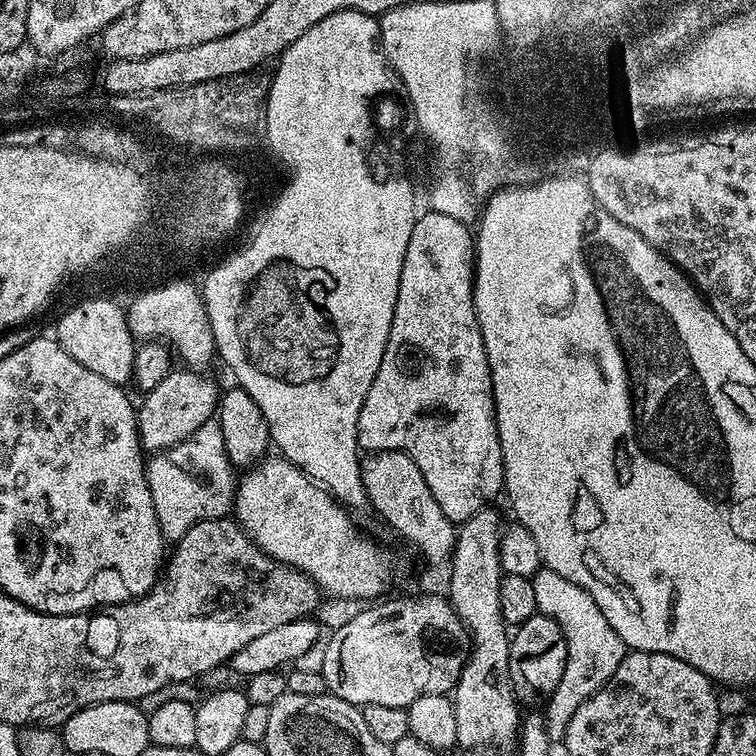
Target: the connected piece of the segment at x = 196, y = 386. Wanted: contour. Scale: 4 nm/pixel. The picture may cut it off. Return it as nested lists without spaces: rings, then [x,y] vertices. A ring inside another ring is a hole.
[[[173,370],[154,390],[143,393],[144,401],[138,404],[136,425],[140,446],[145,453],[165,452],[190,438],[207,420],[213,419],[220,403],[222,388],[200,370]]]

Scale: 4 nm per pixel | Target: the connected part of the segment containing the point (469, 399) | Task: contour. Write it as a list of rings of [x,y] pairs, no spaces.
[[[431,210],[417,215],[414,230],[410,230],[410,246],[406,246],[406,258],[402,262],[402,274],[398,282],[398,302],[394,306],[394,322],[390,322],[390,338],[386,342],[386,350],[382,354],[382,366],[378,366],[378,374],[374,374],[374,382],[370,382],[370,394],[366,394],[366,402],[362,402],[362,414],[358,414],[358,442],[365,453],[373,452],[405,452],[414,462],[418,462],[418,470],[422,470],[422,478],[426,478],[426,486],[430,486],[430,494],[434,494],[434,502],[442,506],[442,514],[459,526],[478,510],[489,507],[496,495],[504,492],[504,463],[502,462],[502,442],[498,442],[498,426],[496,411],[492,397],[492,371],[486,358],[486,346],[482,342],[482,330],[478,326],[478,314],[474,306],[474,265],[476,249],[474,232],[467,223],[458,218],[450,218],[450,214],[438,214]]]

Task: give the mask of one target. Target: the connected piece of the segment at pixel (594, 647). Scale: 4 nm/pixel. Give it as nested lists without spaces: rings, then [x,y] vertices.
[[[543,566],[537,570],[535,576],[531,577],[531,582],[534,586],[537,613],[554,618],[554,622],[558,622],[558,626],[566,638],[566,670],[562,670],[562,682],[558,682],[558,686],[553,690],[551,696],[547,697],[546,703],[543,705],[545,708],[542,709],[544,729],[548,735],[549,745],[560,746],[564,743],[566,726],[570,726],[570,718],[574,718],[574,710],[578,710],[578,706],[582,706],[582,702],[586,702],[586,698],[594,695],[599,688],[606,686],[606,682],[610,682],[614,670],[618,670],[618,666],[628,655],[630,649],[622,642],[622,638],[618,638],[614,626],[610,626],[610,622],[606,622],[606,614],[602,614],[602,610],[598,610],[598,602],[594,602],[594,598],[590,598],[590,594],[585,588],[574,586],[574,582],[570,582],[570,578],[562,578],[562,574],[554,574],[554,570]]]

